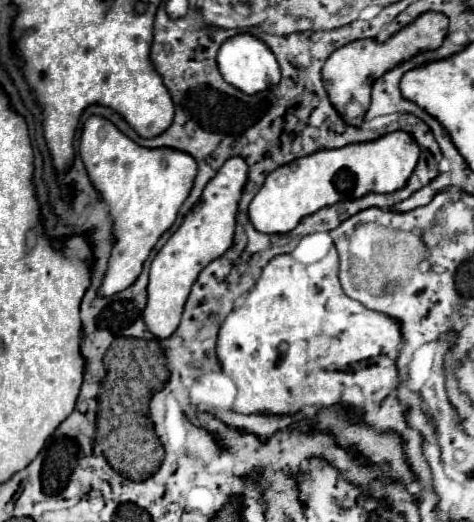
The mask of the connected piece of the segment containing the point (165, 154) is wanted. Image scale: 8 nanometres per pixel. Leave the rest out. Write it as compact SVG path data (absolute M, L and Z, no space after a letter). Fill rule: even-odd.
M90 116L86 120L80 138L80 156L92 186L102 202L106 202L112 218L116 242L110 252L106 276L98 288L100 296L112 296L136 282L150 250L174 224L182 202L192 190L196 160L172 148L142 148L124 136L110 120L100 116Z

